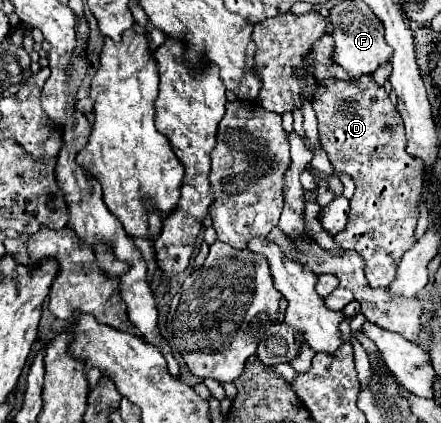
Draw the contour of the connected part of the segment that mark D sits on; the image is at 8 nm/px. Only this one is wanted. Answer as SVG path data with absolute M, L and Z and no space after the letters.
M360 76L352 80L320 80L312 96L312 106L318 118L322 148L328 154L334 170L348 174L356 184L346 228L334 236L334 242L342 250L354 250L364 258L366 278L372 288L388 288L396 276L402 254L414 244L414 228L424 186L424 164L406 152L402 116L384 86L378 86L372 76Z

